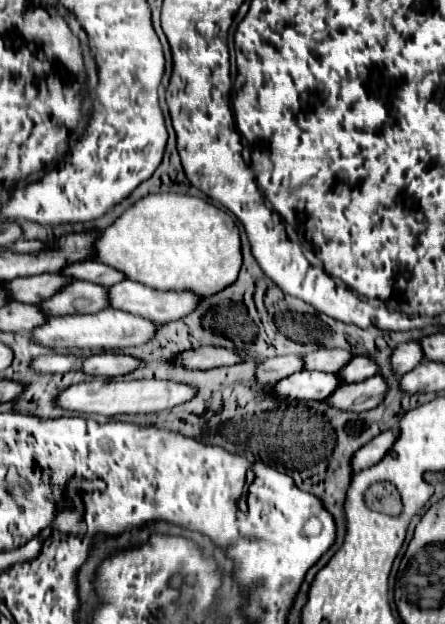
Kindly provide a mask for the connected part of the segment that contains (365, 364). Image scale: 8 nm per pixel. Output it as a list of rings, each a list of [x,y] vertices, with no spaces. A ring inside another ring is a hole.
[[[355,356],[355,358],[339,372],[339,376],[341,376],[343,382],[361,382],[361,380],[371,378],[371,376],[375,376],[375,374],[379,374],[379,366],[377,366],[373,360],[369,360],[367,356]]]

